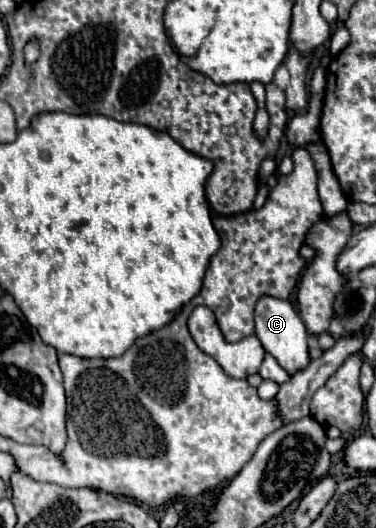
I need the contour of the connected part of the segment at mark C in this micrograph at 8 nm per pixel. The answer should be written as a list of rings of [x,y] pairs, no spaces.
[[[263,295],[255,305],[255,335],[263,343],[265,351],[269,351],[279,361],[279,365],[291,375],[295,371],[305,369],[307,363],[311,361],[307,351],[307,329],[289,301]]]

